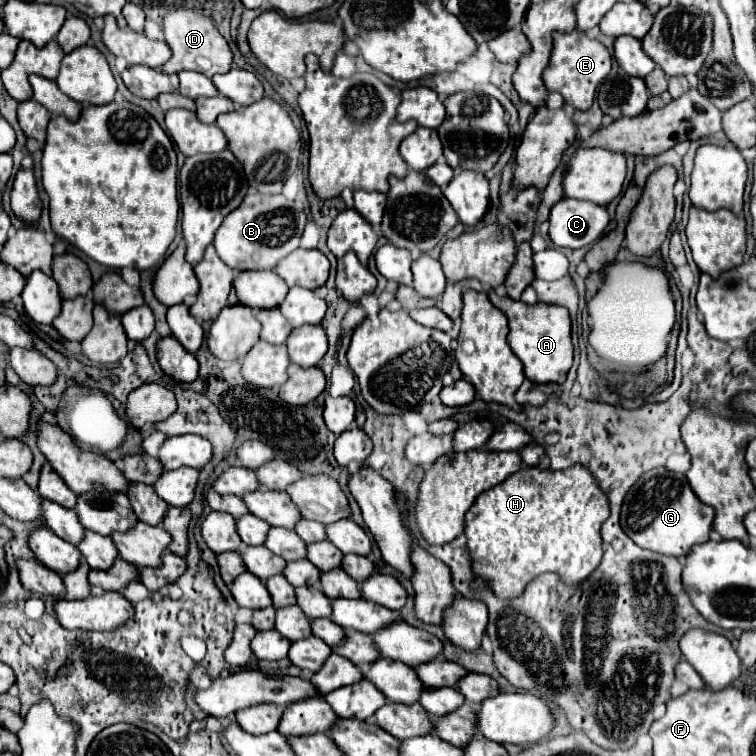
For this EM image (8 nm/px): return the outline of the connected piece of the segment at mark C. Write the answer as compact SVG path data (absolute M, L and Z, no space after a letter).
M563 197L551 207L549 237L557 247L579 249L597 241L607 225L609 213L605 207Z

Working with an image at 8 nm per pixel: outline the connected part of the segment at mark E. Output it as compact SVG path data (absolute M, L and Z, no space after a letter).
M575 29L571 33L553 33L553 51L547 69L543 71L543 81L549 91L559 93L565 103L575 109L587 111L593 103L597 85L607 77L611 71L611 55L605 45L597 39L589 39L583 31Z

